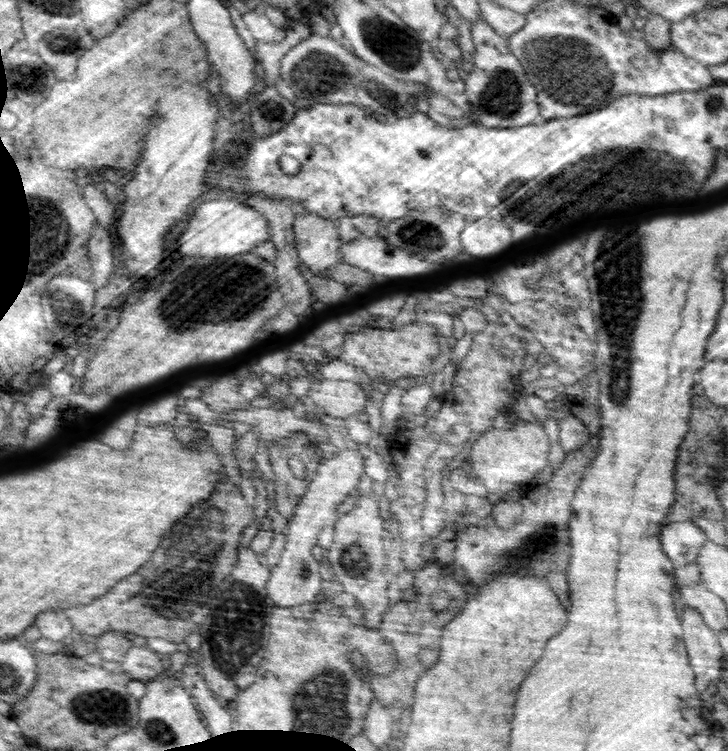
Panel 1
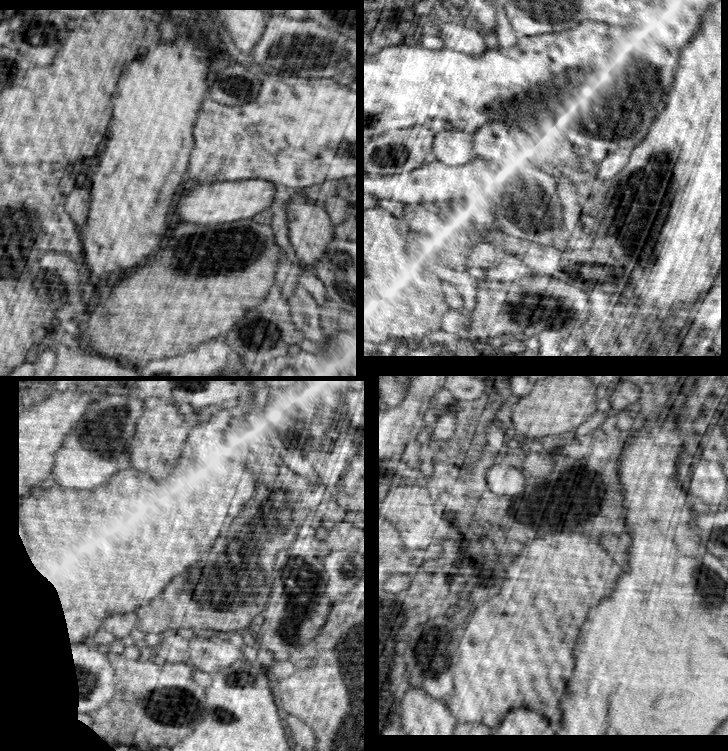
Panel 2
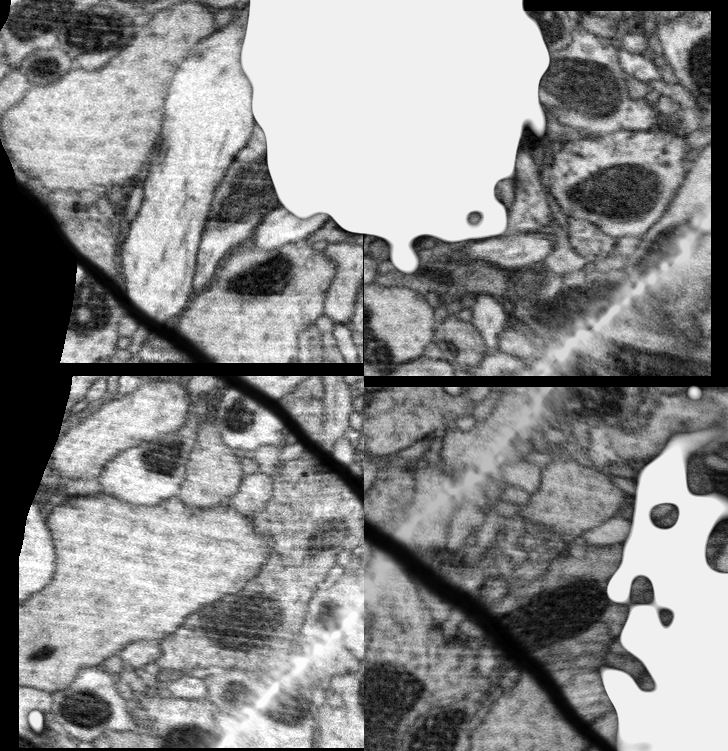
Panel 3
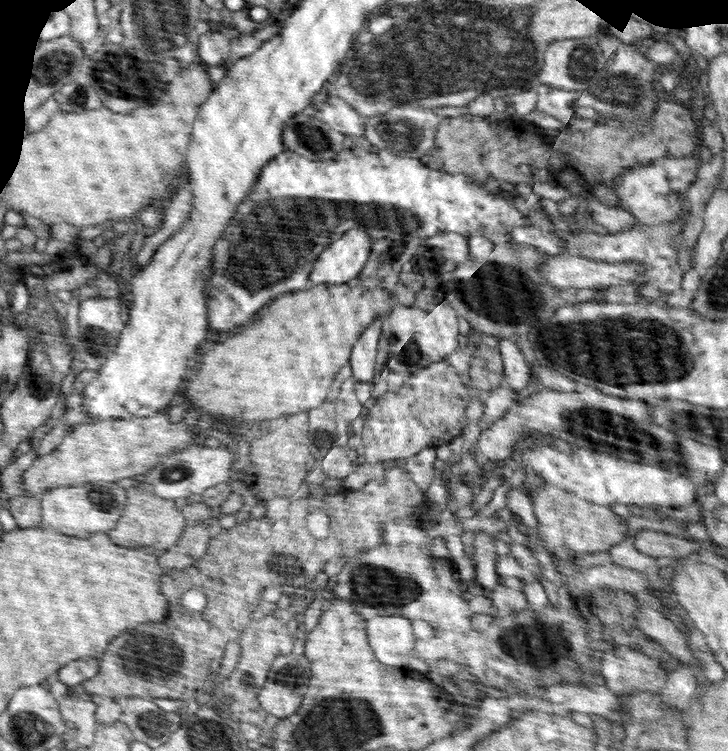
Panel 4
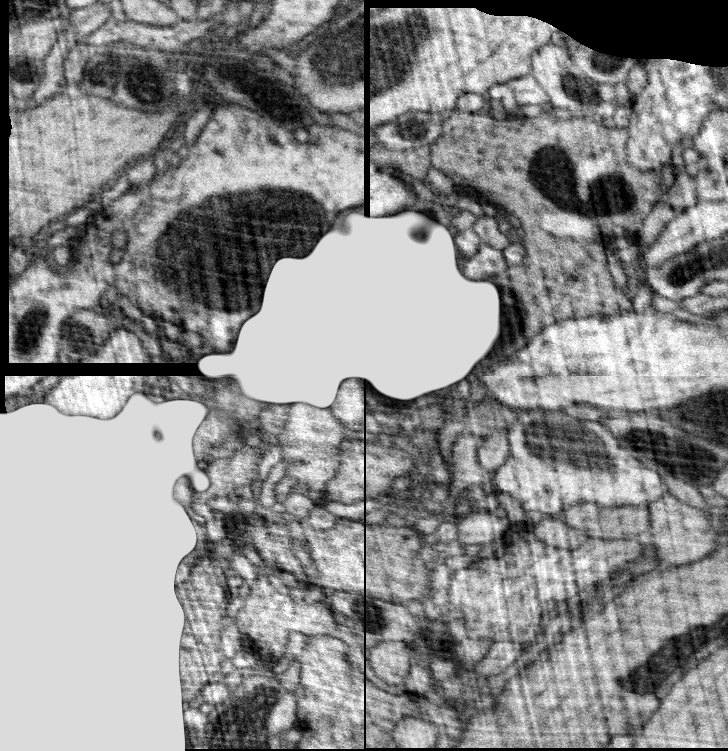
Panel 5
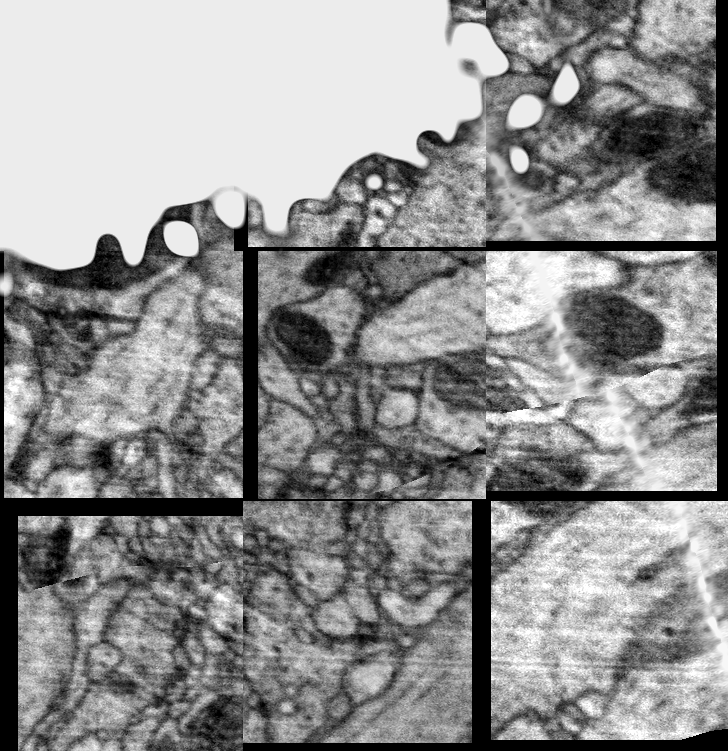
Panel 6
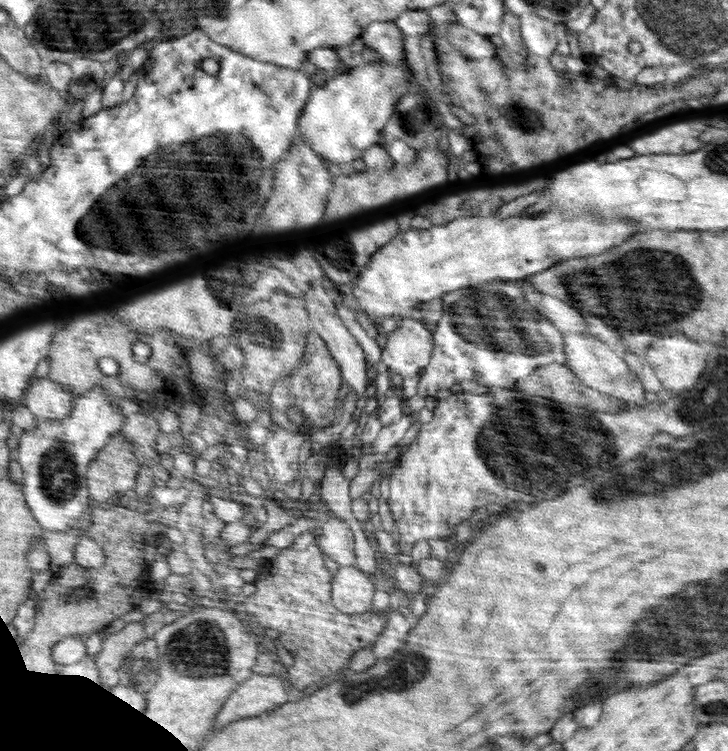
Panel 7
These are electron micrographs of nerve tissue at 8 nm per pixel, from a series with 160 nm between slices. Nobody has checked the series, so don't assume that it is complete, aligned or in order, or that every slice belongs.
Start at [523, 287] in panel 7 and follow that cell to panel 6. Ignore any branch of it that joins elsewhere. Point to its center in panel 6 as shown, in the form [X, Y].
[557, 393]

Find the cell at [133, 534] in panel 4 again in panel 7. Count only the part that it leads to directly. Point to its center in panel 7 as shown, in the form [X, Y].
[114, 471]

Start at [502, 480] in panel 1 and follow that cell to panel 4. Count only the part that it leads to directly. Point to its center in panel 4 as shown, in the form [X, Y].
[573, 525]

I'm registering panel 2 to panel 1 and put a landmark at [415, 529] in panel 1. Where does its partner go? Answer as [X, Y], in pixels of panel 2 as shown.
[462, 484]

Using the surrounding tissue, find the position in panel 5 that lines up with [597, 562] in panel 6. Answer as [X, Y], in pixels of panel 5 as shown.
[627, 632]

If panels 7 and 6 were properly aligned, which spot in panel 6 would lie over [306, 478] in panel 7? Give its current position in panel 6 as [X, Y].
[271, 515]

